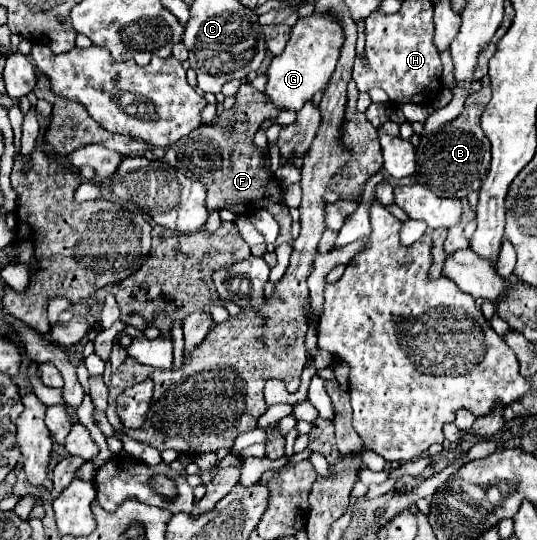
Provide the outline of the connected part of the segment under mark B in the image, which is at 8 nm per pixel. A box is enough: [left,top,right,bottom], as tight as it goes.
[415,86,491,198]

